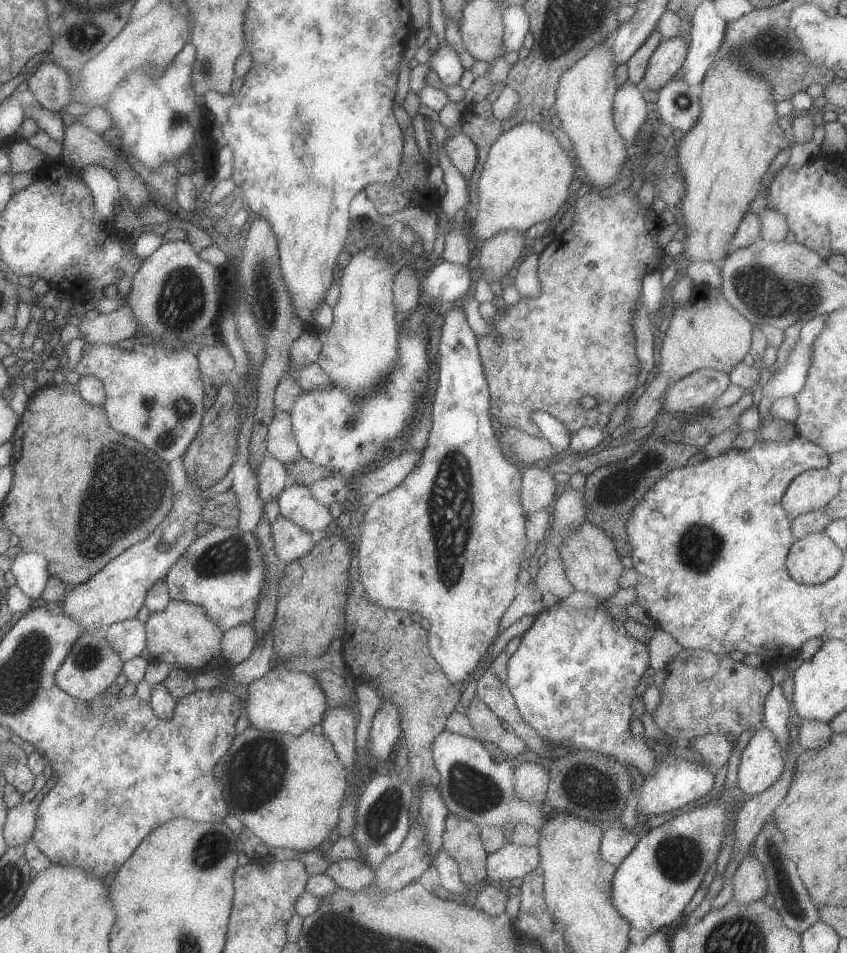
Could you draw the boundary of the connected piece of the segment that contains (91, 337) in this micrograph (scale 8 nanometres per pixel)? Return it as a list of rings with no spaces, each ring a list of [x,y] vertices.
[[[126,302],[111,313],[90,312],[79,325],[86,342],[116,345],[120,340],[136,337],[140,330],[133,310]]]

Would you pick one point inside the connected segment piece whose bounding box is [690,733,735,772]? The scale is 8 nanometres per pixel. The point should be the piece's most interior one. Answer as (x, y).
(715, 749)

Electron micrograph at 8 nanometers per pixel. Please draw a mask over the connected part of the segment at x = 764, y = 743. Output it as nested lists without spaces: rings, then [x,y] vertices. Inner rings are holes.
[[[766,726],[755,732],[741,754],[737,786],[748,795],[764,792],[784,768],[782,748]]]

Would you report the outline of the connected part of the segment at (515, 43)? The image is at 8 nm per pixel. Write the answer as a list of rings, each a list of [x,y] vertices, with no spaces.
[[[510,5],[503,14],[505,31],[503,34],[503,52],[520,50],[529,31],[529,14],[523,6]]]

